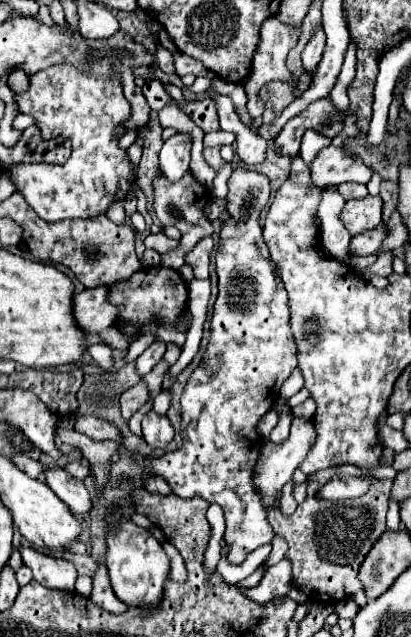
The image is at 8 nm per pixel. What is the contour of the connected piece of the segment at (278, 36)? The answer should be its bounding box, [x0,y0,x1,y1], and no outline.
[245,17,299,118]

